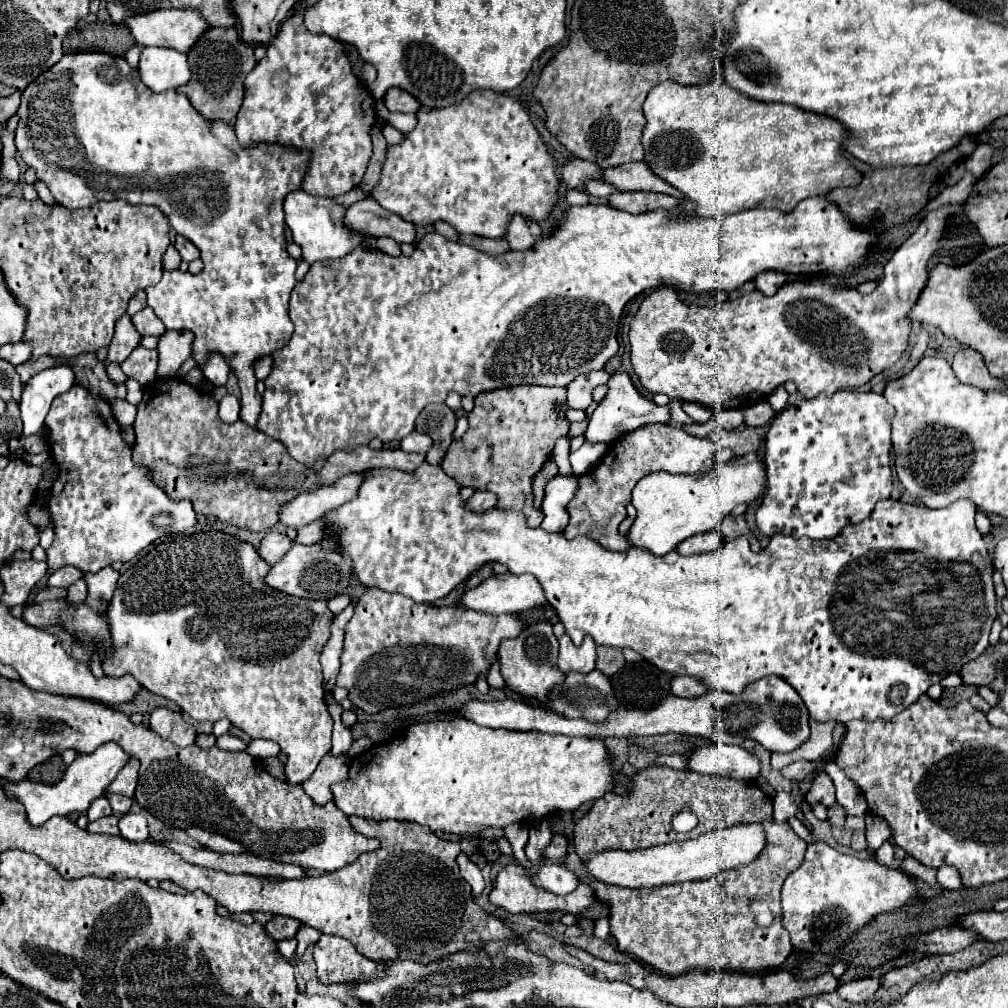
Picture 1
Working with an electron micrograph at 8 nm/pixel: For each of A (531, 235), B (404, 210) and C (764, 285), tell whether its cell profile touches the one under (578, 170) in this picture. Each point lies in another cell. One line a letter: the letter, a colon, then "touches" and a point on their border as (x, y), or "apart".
A: apart
B: touches (560, 177)
C: apart

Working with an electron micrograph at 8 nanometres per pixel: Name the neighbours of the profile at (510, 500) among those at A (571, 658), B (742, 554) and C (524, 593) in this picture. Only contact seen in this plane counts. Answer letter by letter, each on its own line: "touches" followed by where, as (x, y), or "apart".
A: apart
B: touches (519, 510)
C: apart

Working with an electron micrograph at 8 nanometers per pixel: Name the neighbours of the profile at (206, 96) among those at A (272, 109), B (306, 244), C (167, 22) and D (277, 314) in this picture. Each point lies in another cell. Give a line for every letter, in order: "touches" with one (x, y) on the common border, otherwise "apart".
A: touches (243, 91)
B: apart
C: touches (198, 39)
D: touches (199, 111)

